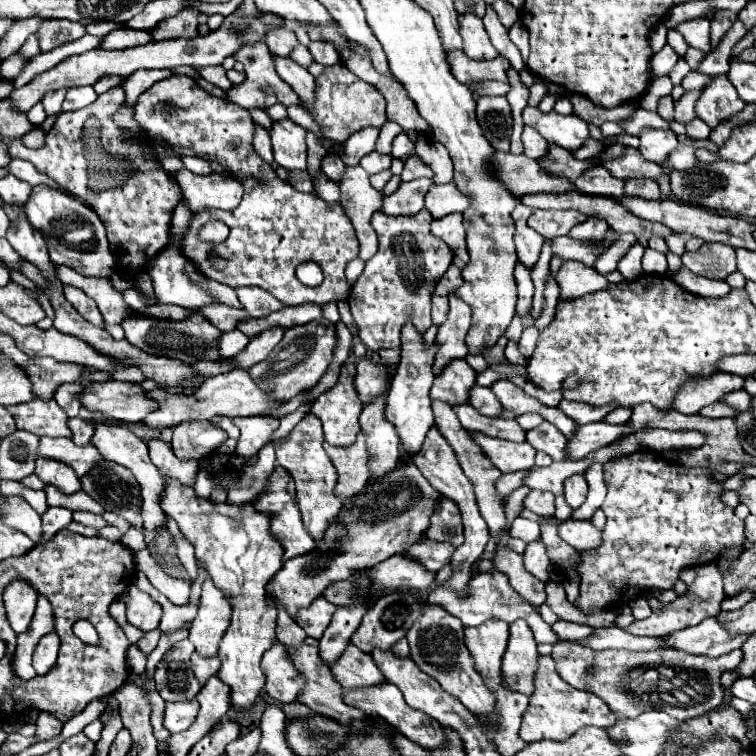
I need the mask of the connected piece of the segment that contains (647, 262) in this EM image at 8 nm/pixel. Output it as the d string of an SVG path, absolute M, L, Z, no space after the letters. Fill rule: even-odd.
M645 248L642 269L645 274L664 275L668 269L666 256L651 248Z

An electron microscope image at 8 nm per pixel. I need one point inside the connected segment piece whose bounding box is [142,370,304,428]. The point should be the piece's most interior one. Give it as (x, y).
(234, 394)

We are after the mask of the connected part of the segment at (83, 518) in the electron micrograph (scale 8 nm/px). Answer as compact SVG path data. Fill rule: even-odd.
M74 512L74 516L72 516L76 522L80 522L80 524L84 524L84 526L92 526L92 528L104 528L106 526L106 520L102 518L102 516L98 516L98 514L90 514L90 512Z

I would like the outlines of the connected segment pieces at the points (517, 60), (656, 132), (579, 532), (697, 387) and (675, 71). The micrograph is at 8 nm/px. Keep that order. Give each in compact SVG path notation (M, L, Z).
M492 6L486 8L486 14L484 14L482 20L484 20L486 32L488 32L488 36L490 36L492 44L494 44L494 48L496 48L502 56L506 56L506 58L510 60L510 64L512 64L514 70L518 70L518 72L524 70L526 64L524 64L524 60L522 60L522 56L520 56L520 50L510 42L508 30L502 26L502 22L498 20L496 12L492 10Z
M644 128L640 132L640 152L650 162L664 162L670 152L676 150L678 140L672 130L664 128Z
M564 520L558 532L560 538L576 550L592 550L602 542L602 532L588 520Z
M716 372L716 376L708 376L708 380L688 380L688 384L676 392L673 407L682 414L695 415L724 394L740 390L742 386L742 376L728 372Z
M680 58L680 60L676 62L676 68L672 68L672 72L670 72L670 80L672 80L674 84L680 84L682 78L684 78L688 72L690 72L690 68L688 68L686 60Z

